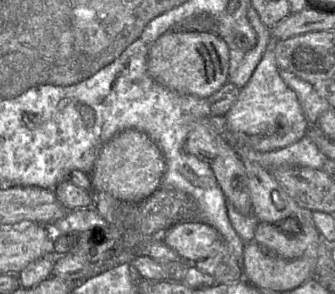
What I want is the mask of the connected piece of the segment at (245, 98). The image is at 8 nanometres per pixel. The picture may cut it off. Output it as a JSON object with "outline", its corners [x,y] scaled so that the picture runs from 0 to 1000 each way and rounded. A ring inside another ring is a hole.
{"outline":[[[809,122],[770,224],[672,401],[672,476],[696,500],[707,483],[770,517],[803,517],[896,480],[925,422],[913,408],[890,333],[833,255]]]}

